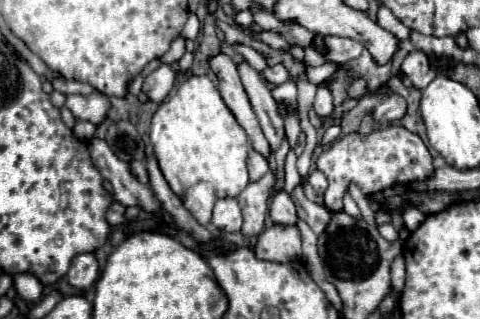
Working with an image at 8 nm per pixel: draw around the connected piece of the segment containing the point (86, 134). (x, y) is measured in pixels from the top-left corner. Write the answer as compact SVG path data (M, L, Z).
M77 121L77 125L73 127L73 133L75 133L77 139L89 141L95 135L95 125L93 123L87 123L87 121Z

